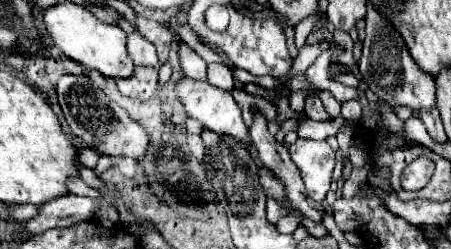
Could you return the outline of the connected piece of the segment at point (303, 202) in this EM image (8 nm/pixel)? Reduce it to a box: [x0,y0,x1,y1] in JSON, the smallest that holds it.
[250,115,324,223]

